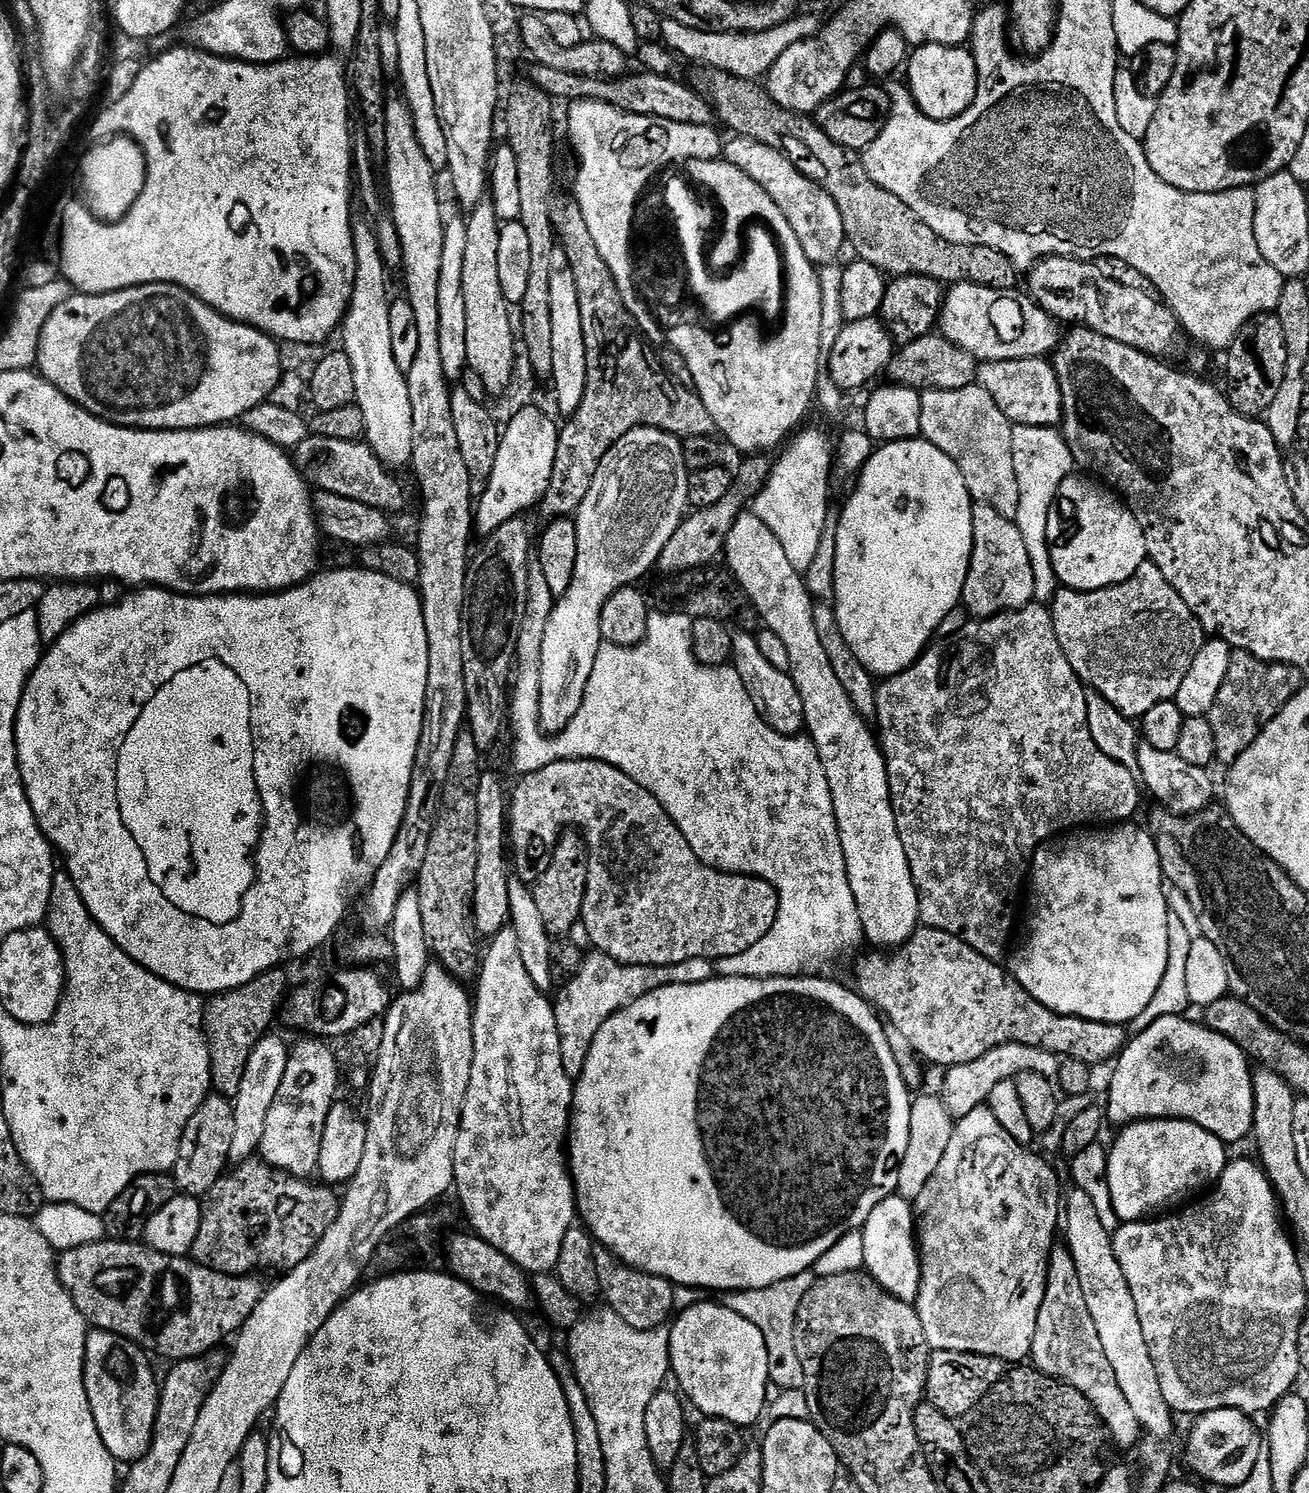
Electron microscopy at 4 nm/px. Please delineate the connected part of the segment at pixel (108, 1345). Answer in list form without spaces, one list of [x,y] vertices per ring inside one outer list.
[[[92,1330],[86,1342],[86,1362],[84,1363],[84,1381],[86,1394],[90,1398],[90,1408],[94,1410],[94,1420],[106,1448],[117,1462],[135,1462],[141,1460],[152,1444],[152,1435],[156,1425],[156,1411],[160,1405],[161,1385],[156,1384],[156,1372],[152,1369],[149,1353],[132,1340],[116,1332]]]

